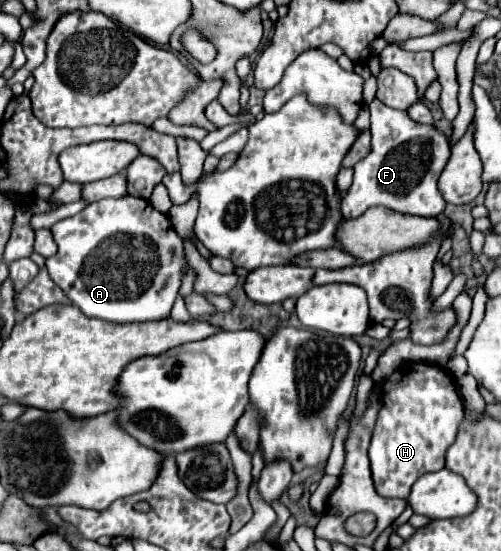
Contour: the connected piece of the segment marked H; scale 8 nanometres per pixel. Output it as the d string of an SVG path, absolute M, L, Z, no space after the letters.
M406 362L382 384L382 408L372 430L372 440L368 448L370 470L374 488L384 498L402 498L406 500L412 484L434 470L444 468L444 456L450 444L454 442L458 424L464 420L464 404L460 400L458 386L454 378L444 368L426 364L426 362Z

